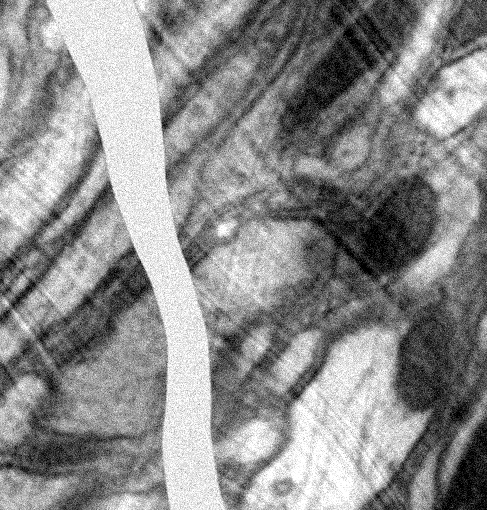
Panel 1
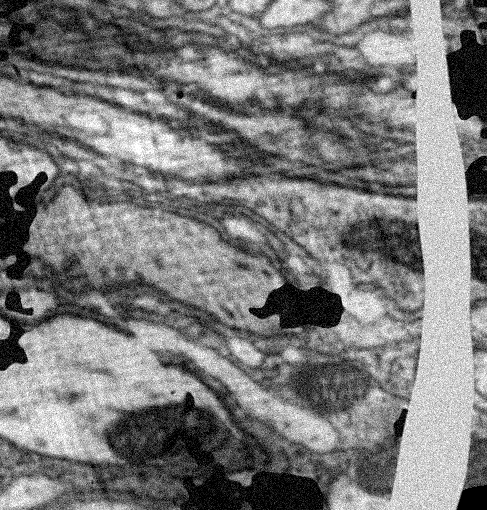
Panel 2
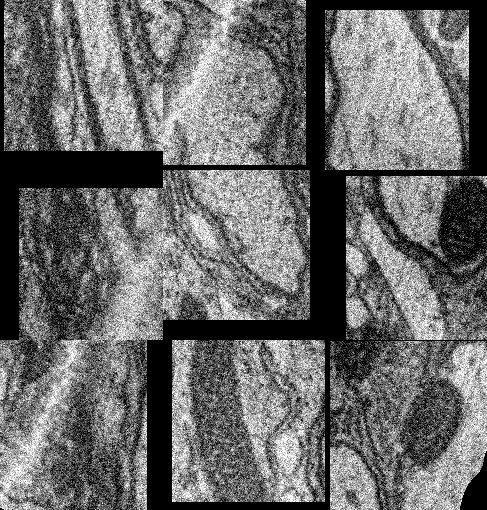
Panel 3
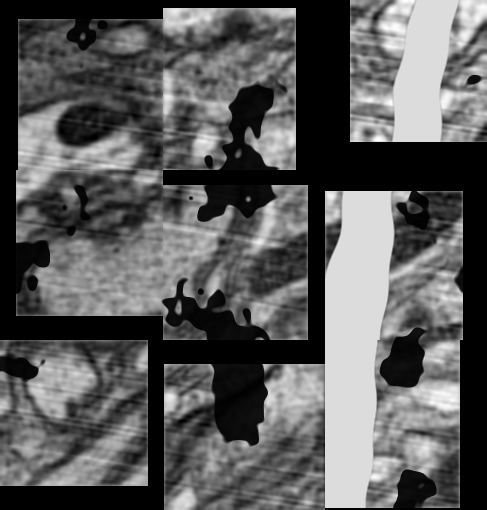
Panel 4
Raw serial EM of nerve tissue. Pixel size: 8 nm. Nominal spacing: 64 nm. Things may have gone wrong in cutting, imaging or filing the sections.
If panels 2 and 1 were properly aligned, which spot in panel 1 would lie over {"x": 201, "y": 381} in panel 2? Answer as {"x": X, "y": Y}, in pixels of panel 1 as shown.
{"x": 353, "y": 334}

